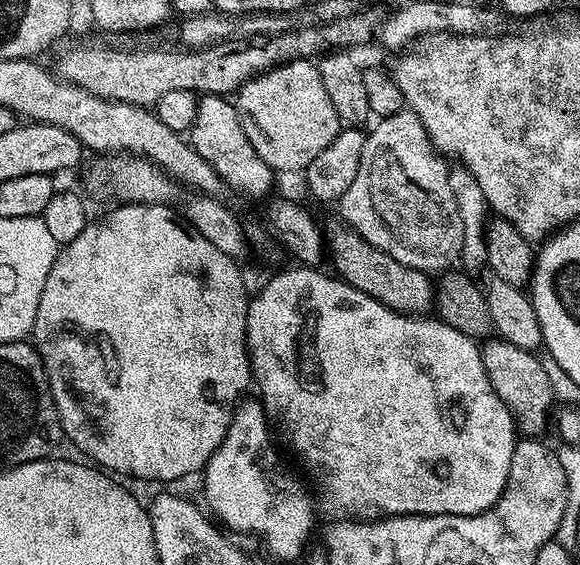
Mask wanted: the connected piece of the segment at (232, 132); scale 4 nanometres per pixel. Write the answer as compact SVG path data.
M205 94L199 98L197 116L189 131L189 141L200 156L204 158L225 180L225 184L236 195L248 194L251 198L259 198L271 190L273 171L261 156L257 156L257 148L249 144L249 136L245 136L243 118L239 114L238 105L230 97L222 94Z

